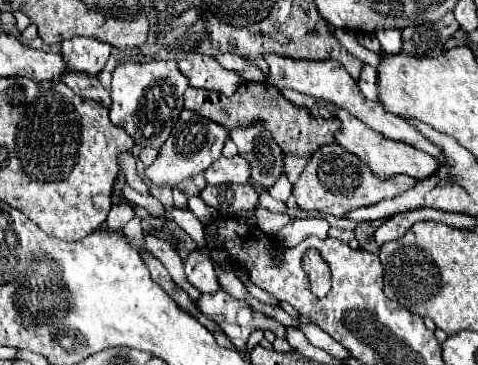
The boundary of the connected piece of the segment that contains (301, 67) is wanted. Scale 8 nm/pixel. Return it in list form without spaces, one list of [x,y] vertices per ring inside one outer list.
[[[265,55],[265,61],[269,63],[269,83],[275,85],[277,89],[283,89],[283,87],[289,87],[289,89],[295,89],[299,93],[305,93],[305,95],[311,95],[311,97],[319,97],[319,99],[325,99],[325,101],[331,101],[335,103],[337,107],[343,107],[347,109],[353,117],[361,119],[365,125],[369,125],[371,129],[379,131],[381,135],[385,135],[387,139],[393,139],[393,141],[401,141],[401,143],[407,143],[415,149],[421,149],[425,151],[427,155],[431,155],[435,161],[439,163],[445,163],[445,155],[443,151],[431,143],[425,135],[421,135],[413,125],[409,125],[401,115],[393,115],[393,113],[385,113],[381,109],[381,105],[377,105],[375,101],[369,101],[363,97],[363,93],[357,89],[357,83],[349,77],[349,73],[345,71],[345,67],[339,63],[339,61],[291,61],[291,59],[285,59],[285,57],[277,57],[277,55]]]

